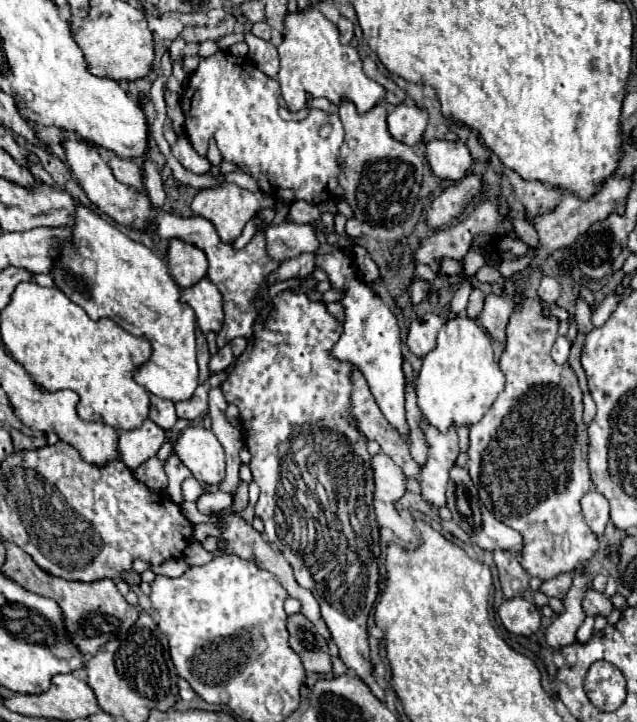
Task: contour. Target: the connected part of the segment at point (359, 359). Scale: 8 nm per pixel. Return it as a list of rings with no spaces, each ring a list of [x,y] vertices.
[[[315,229],[315,235],[319,239],[319,249],[315,251],[315,267],[325,271],[331,283],[331,289],[341,291],[341,305],[345,309],[345,321],[343,321],[343,333],[339,341],[331,349],[333,359],[347,359],[349,363],[357,365],[359,371],[365,375],[369,389],[381,407],[387,421],[403,435],[409,437],[409,427],[405,421],[405,377],[403,377],[403,355],[401,355],[401,341],[399,341],[399,327],[395,315],[389,311],[389,307],[375,295],[369,283],[365,283],[355,267],[353,257],[349,249],[337,249],[327,243],[325,233],[321,229]]]

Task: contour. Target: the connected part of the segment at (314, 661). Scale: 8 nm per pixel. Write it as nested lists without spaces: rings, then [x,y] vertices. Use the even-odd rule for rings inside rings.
[[[293,613],[287,617],[289,631],[289,647],[299,655],[307,673],[329,673],[331,671],[331,655],[327,641],[315,631],[313,623],[301,615]]]

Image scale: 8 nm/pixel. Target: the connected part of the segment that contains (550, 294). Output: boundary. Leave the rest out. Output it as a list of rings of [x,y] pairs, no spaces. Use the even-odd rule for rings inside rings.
[[[543,277],[543,279],[541,279],[541,287],[539,287],[537,293],[539,293],[541,301],[545,301],[545,303],[555,303],[555,301],[559,299],[561,285],[559,285],[559,281],[553,279],[553,277]]]

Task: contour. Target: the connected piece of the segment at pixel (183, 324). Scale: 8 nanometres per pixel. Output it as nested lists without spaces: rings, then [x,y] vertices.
[[[75,205],[71,231],[71,243],[63,245],[49,271],[55,287],[83,307],[93,321],[103,317],[113,319],[131,335],[151,343],[149,361],[139,365],[133,373],[133,379],[141,387],[173,403],[191,399],[199,385],[195,361],[195,313],[179,301],[179,287],[169,275],[167,263],[143,243],[129,239],[87,205]]]

